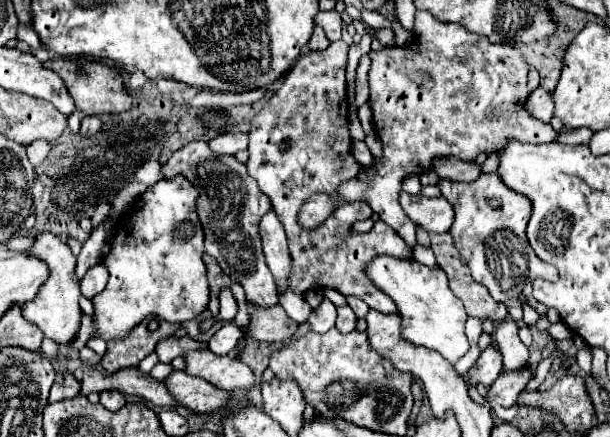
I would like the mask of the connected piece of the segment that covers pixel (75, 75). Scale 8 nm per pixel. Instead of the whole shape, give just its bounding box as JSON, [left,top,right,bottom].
[43,57,131,115]

